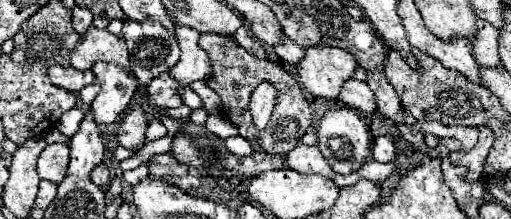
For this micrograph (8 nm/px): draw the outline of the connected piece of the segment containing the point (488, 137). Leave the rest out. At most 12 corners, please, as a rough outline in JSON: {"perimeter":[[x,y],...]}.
{"perimeter":[[479,126],[469,152],[451,152],[453,166],[463,166],[467,182],[483,174],[493,144],[491,128]]}

